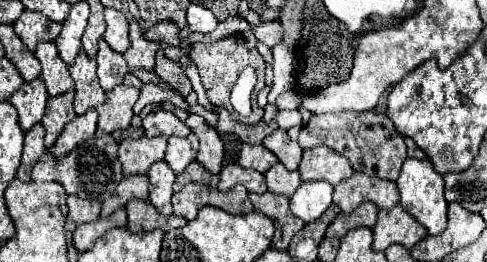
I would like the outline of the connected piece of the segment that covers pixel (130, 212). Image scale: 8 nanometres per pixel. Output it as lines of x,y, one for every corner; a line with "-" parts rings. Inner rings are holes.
129,201
125,205
127,209
127,217
129,217
129,229
133,233
139,231
153,231
153,229
175,229
175,227
183,227
187,221
183,217
171,215
171,217
163,217
161,213
157,213
157,209
149,203
149,201

